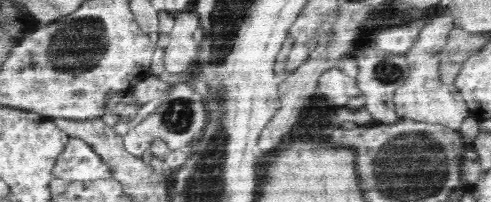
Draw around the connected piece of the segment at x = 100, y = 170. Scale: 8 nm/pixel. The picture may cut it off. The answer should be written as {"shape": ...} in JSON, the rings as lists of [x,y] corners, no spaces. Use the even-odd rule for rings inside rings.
{"shape":[[[69,138],[57,156],[52,174],[66,182],[89,181],[111,178],[110,169],[86,142],[79,138]]]}

